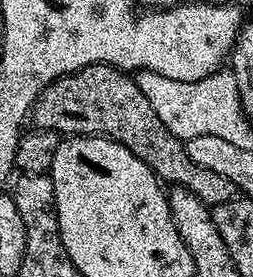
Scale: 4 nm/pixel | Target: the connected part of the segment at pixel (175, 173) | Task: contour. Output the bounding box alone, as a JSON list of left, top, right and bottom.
[32,64,237,208]

